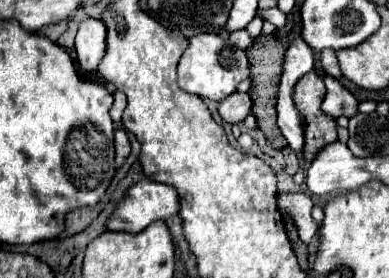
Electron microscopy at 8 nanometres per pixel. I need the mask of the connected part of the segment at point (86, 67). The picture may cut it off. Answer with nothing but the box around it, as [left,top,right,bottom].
[74,17,106,77]

